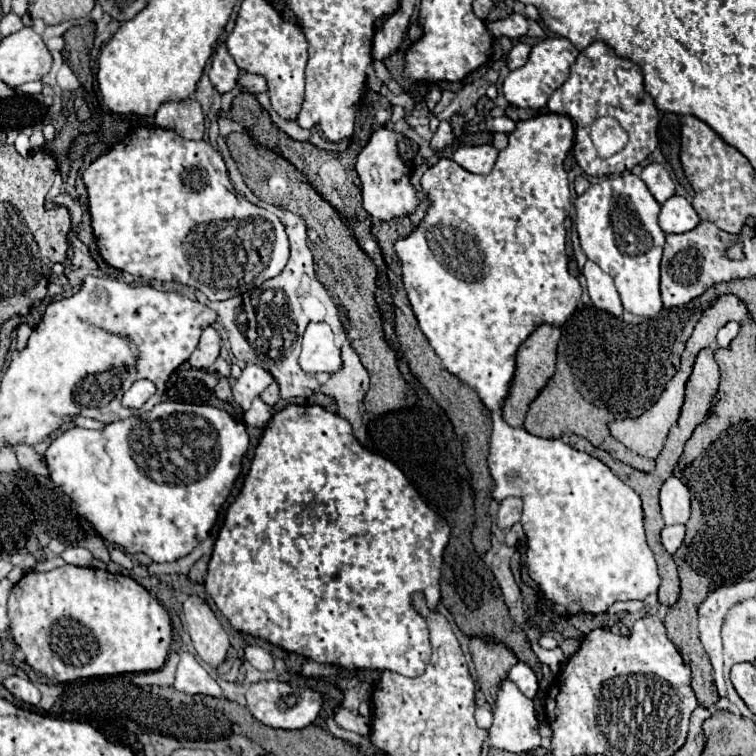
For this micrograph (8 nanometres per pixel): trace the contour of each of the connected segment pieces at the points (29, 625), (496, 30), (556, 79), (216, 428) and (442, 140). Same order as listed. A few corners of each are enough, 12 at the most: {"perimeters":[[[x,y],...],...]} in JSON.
{"perimeters":[[[95,567],[9,595],[25,663],[53,683],[163,667],[167,611]],[[523,15],[487,23],[495,37],[519,39],[527,33]],[[565,37],[531,49],[503,81],[511,105],[543,109],[579,51]],[[175,401],[73,427],[51,481],[125,553],[189,555],[249,449]],[[441,121],[431,145],[437,151],[453,143],[449,121]]]}

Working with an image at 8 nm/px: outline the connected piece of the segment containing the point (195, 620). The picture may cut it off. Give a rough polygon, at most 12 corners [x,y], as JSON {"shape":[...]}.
{"shape":[[205,599],[183,603],[197,655],[219,667],[231,647]]}

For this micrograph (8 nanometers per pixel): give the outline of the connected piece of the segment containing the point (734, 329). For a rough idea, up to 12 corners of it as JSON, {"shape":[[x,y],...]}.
{"shape":[[735,321],[717,333],[717,347],[727,349],[739,333]]}

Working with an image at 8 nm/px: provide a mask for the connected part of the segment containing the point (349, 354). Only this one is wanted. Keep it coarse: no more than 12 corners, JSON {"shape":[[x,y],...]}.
{"shape":[[349,341],[343,369],[321,391],[337,401],[337,413],[351,421],[355,437],[367,437],[369,415],[363,397],[369,373]]}

